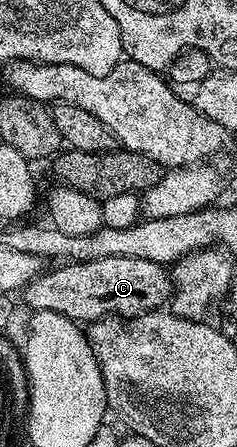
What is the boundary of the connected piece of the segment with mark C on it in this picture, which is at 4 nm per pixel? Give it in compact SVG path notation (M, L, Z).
M107 257L93 261L74 261L57 264L57 269L41 272L40 276L32 280L22 291L24 301L29 310L54 311L66 315L77 323L91 323L99 321L101 317L137 317L143 313L155 313L160 305L169 300L174 292L174 286L165 266L150 263L150 259L137 257Z

